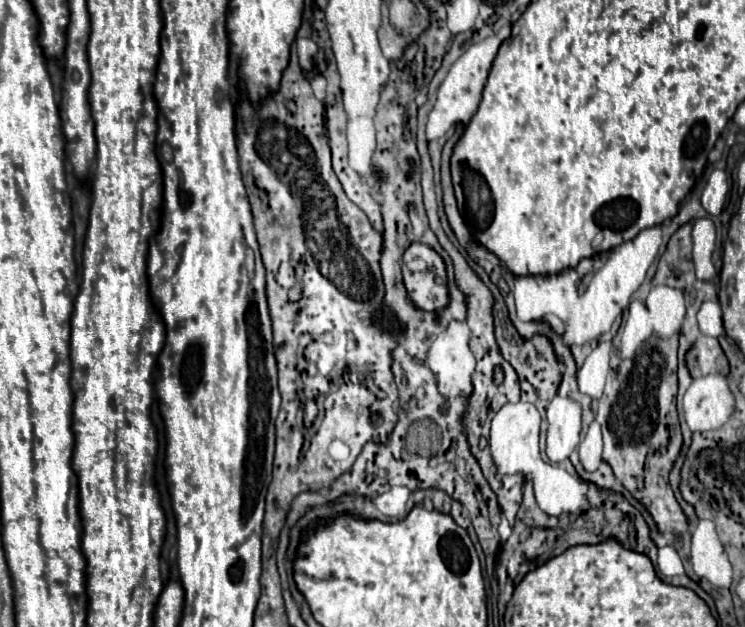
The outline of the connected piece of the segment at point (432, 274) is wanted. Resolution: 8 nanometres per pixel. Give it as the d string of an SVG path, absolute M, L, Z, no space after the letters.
M411 244L403 254L403 284L413 306L421 310L441 310L447 304L445 264L437 252L425 244Z

